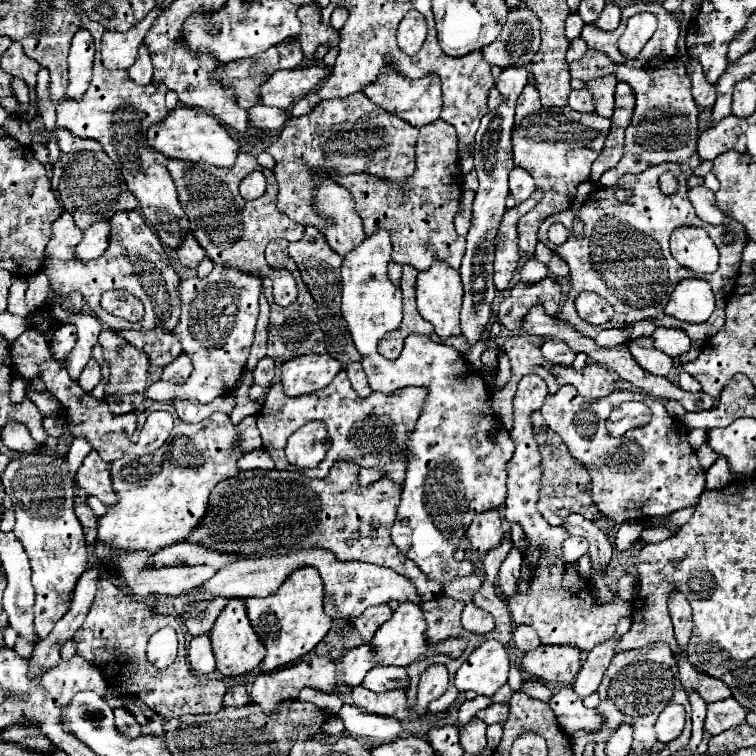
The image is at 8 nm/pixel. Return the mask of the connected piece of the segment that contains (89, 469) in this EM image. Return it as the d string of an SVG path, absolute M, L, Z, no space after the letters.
M96 450L90 451L76 473L76 485L86 495L96 495L104 505L116 503L116 495L110 481L110 465L102 461Z

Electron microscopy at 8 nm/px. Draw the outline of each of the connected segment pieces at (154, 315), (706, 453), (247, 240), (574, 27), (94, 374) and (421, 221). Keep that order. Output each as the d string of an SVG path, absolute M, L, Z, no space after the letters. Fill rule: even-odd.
M118 211L110 221L110 239L108 249L96 261L60 261L60 263L46 263L46 275L50 279L50 287L58 295L68 295L80 291L102 323L110 329L152 329L156 325L172 331L178 323L180 315L180 297L178 297L178 275L172 269L166 251L154 231L144 223L142 215L136 211ZM108 289L126 289L128 293L136 295L146 309L146 317L140 323L128 321L112 321L114 317L100 307L100 297Z
M707 441L698 449L698 461L700 461L702 469L708 469L708 467L716 461L716 457L718 457L718 455L708 447Z
M240 151L236 163L230 169L214 167L204 161L192 163L168 159L168 171L176 183L178 199L190 219L190 231L214 263L246 273L252 271L252 275L258 277L276 277L278 271L272 271L264 261L266 245L270 243L270 239L302 239L304 227L276 209L278 185L270 169L258 165L252 153ZM252 171L262 171L268 177L268 187L260 199L246 201L240 197L238 185L242 181L242 175L248 175Z
M572 13L572 15L566 19L566 35L568 35L568 39L578 37L580 31L582 31L582 27L584 27L582 17L580 17L578 13Z
M90 359L88 365L84 367L84 371L82 371L78 383L80 383L80 387L84 387L84 391L90 393L90 391L100 383L100 379L102 379L102 373L100 373L98 361L96 361L96 359Z
M444 121L422 127L415 156L416 170L401 189L368 173L354 173L344 177L336 175L334 181L352 193L356 213L362 217L366 235L370 235L376 227L390 231L392 261L408 263L418 271L428 269L434 261L446 261L450 267L458 269L464 257L466 239L460 237L454 229L454 215L462 195L458 135L454 127Z

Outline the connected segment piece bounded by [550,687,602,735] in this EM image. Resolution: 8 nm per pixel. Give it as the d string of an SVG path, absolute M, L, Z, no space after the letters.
M562 687L558 693L552 695L550 699L550 707L560 723L560 727L570 735L574 731L586 729L600 729L602 719L596 713L596 709L588 709L584 707L582 699L574 693L572 687Z

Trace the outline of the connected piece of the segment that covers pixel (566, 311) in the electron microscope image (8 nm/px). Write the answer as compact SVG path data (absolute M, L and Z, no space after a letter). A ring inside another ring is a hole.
M660 163L656 167L646 169L640 175L624 175L620 185L614 187L602 187L594 193L606 193L606 197L600 199L592 199L588 203L584 203L580 207L578 213L572 213L570 209L560 211L550 215L548 219L544 219L544 223L538 229L538 241L548 243L548 247L560 255L568 267L570 267L570 279L572 279L572 287L568 291L566 303L562 307L562 311L558 313L558 317L562 317L564 321L576 325L576 329L588 337L596 337L602 329L610 329L610 327L626 327L634 321L640 319L656 319L662 327L678 327L684 329L692 341L704 341L708 337L714 335L714 331L720 331L720 327L724 325L724 307L728 303L728 299L732 297L736 279L740 275L740 255L742 249L746 245L746 231L744 227L740 229L740 237L736 235L732 243L724 243L724 235L732 229L732 223L728 227L724 225L710 225L700 221L694 215L694 207L688 201L688 189L686 189L686 175L682 173L680 165L676 163ZM670 171L680 187L676 193L666 195L660 191L660 175ZM616 189L626 189L628 191L628 199L624 203L616 201L614 191ZM580 217L584 221L584 237L576 239L576 237L568 237L566 243L562 245L554 245L548 241L546 231L552 223L560 221L568 231L572 227L572 219ZM682 225L690 225L690 227L704 227L708 231L708 235L714 239L718 251L720 251L720 265L714 273L710 275L698 275L690 269L684 269L678 265L678 261L670 255L668 249L668 239L672 235L674 229L682 227ZM686 277L698 277L710 283L714 295L716 295L716 309L712 313L712 317L704 323L686 323L680 321L676 317L670 317L664 313L664 305L668 303L670 293L674 291L676 283L686 279ZM578 293L598 293L600 297L604 297L612 307L614 307L614 317L610 321L610 325L590 325L584 319L578 317L574 299Z

